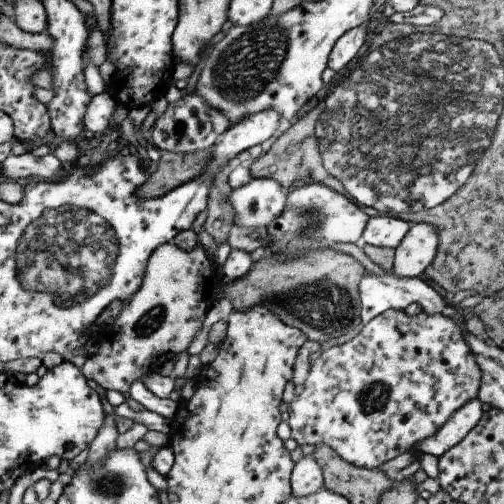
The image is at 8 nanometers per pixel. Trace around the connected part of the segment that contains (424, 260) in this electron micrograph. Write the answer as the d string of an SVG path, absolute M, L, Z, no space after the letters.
M415 223L395 248L392 274L400 278L423 277L437 253L437 230L428 223Z

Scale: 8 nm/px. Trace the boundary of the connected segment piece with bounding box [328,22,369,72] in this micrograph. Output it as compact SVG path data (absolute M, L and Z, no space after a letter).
M368 22L347 30L334 45L331 50L328 67L334 72L340 72L348 66L348 62L358 54L362 44L366 42Z

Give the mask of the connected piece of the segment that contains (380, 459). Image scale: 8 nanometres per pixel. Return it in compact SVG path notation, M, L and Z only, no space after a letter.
M390 309L376 316L362 328L362 332L345 344L335 346L326 350L312 362L308 377L305 381L304 391L294 398L291 404L290 416L287 423L291 428L291 437L298 445L303 444L327 444L336 454L354 466L376 469L387 460L392 460L404 452L417 452L413 446L424 440L424 437L432 436L438 428L444 426L450 415L461 409L466 402L477 397L481 383L481 370L476 364L474 355L466 344L464 335L466 330L462 329L456 321L444 315L426 315L422 312L415 317L409 317L404 311Z

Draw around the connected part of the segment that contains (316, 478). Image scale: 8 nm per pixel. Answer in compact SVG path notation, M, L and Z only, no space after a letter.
M304 456L293 466L291 492L295 497L307 497L322 490L323 472L316 459Z

